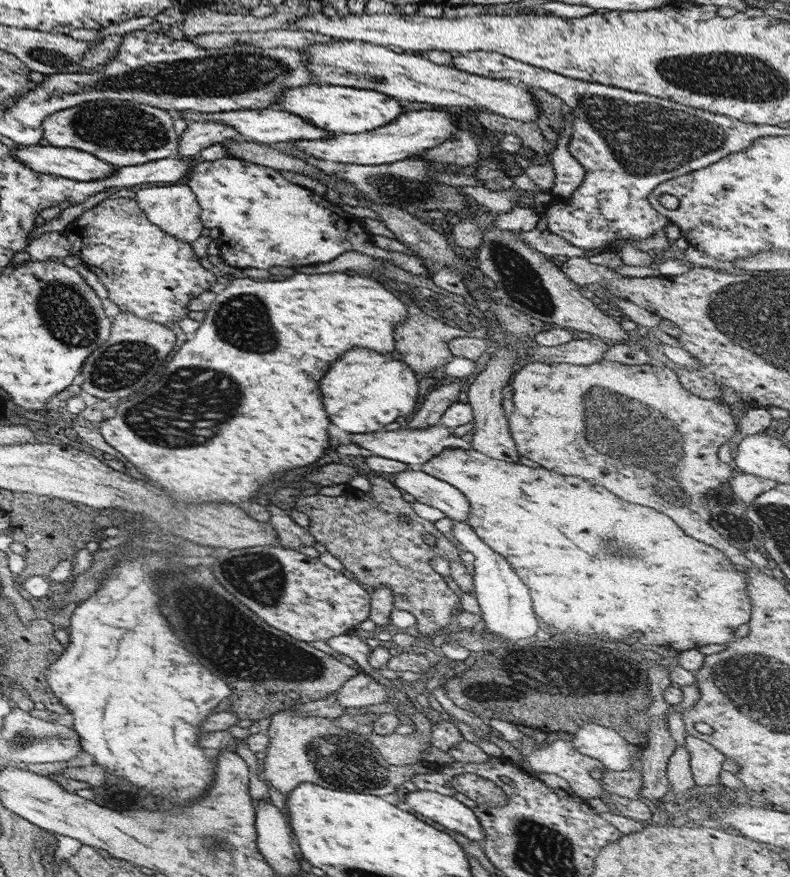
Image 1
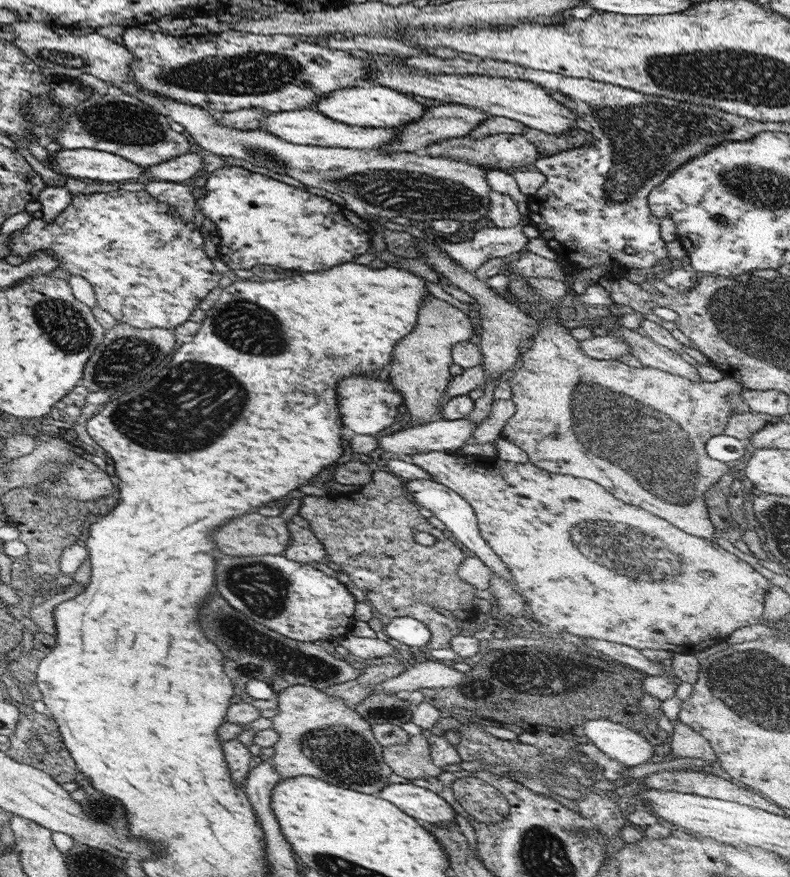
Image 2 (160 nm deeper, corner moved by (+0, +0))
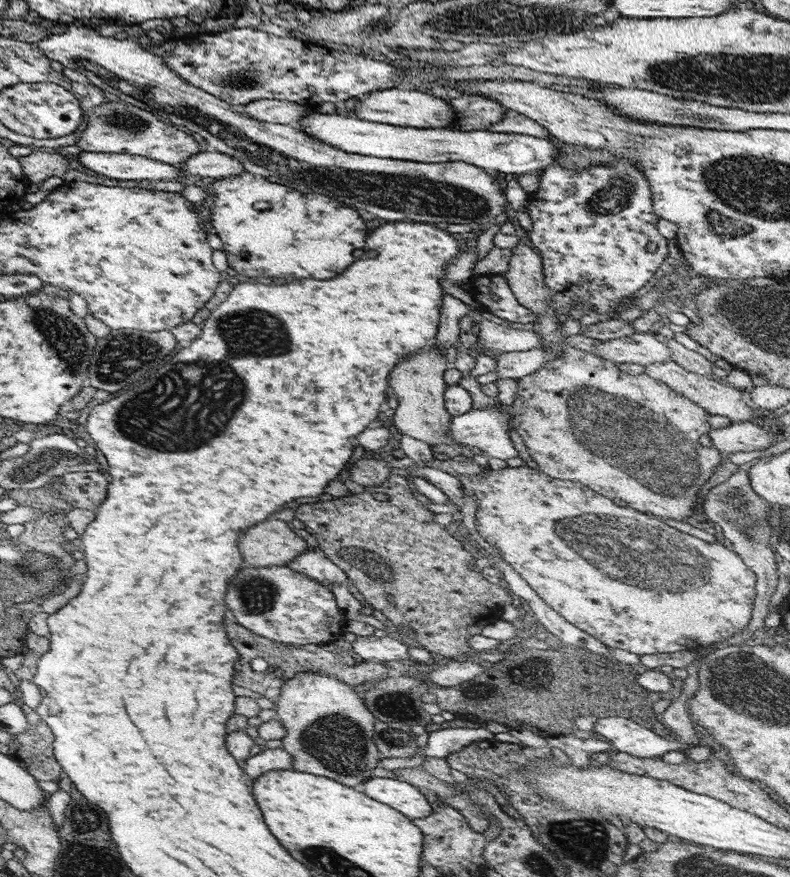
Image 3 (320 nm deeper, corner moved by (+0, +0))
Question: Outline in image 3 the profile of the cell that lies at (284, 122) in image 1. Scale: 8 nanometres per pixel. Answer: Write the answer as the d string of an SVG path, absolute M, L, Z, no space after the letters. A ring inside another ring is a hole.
M311 113L302 116L296 127L310 137L348 153L377 158L412 160L413 162L444 163L461 161L501 174L534 174L555 164L558 148L549 140L524 134L494 133L487 130L413 128L371 122L338 114Z

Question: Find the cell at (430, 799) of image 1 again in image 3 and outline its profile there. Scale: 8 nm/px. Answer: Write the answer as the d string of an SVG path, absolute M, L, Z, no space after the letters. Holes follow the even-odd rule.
M369 777L359 785L358 790L363 790L365 796L397 810L410 820L424 817L432 811L425 796L414 786L397 778Z

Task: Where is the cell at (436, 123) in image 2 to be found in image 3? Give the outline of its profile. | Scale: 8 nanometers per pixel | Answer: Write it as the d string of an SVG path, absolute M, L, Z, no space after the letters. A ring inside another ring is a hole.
M471 93L449 99L448 103L456 112L456 124L449 129L458 131L484 130L504 115L504 106L496 100Z

